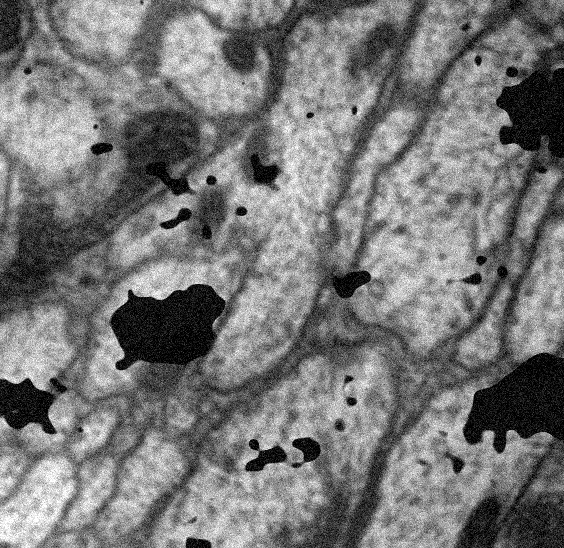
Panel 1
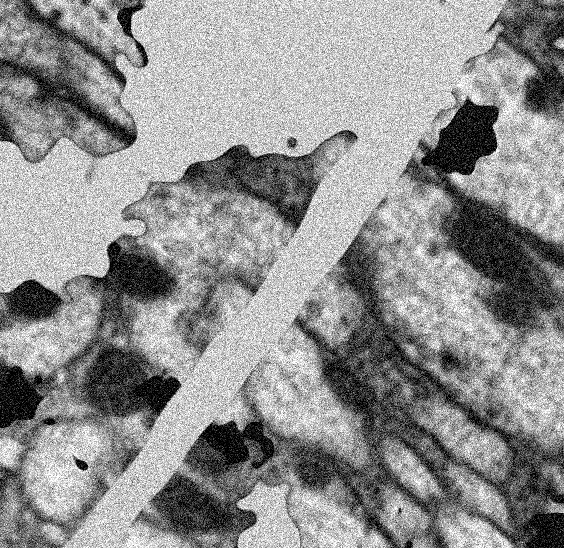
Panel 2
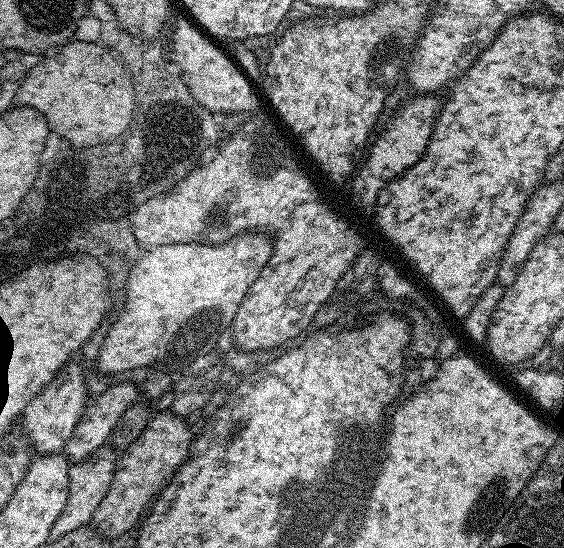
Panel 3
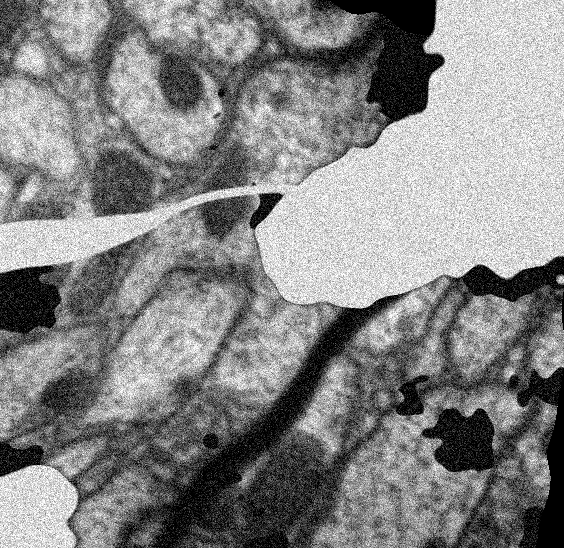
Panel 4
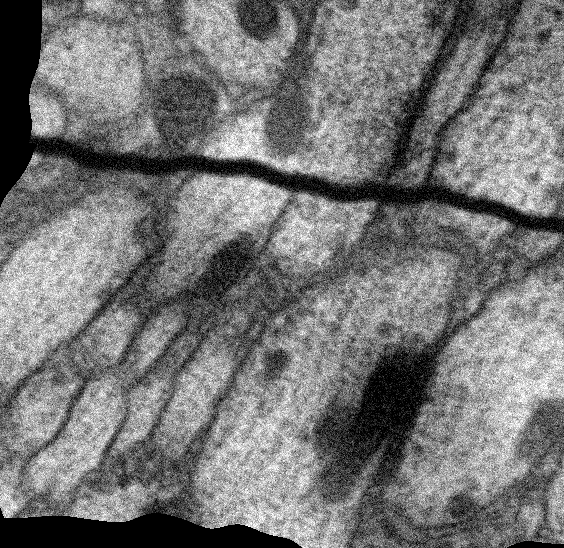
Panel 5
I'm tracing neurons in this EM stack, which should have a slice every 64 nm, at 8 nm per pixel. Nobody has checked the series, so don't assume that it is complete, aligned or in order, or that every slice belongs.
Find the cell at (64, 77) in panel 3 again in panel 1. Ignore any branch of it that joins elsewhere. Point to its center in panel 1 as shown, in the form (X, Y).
(45, 131)

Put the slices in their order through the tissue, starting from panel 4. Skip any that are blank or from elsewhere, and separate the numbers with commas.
4, 2, 5, 3, 1

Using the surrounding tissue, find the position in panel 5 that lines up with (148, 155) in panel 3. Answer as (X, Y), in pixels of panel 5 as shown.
(163, 133)

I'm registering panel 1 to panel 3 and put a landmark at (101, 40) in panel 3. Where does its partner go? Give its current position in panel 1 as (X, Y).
(50, 58)

